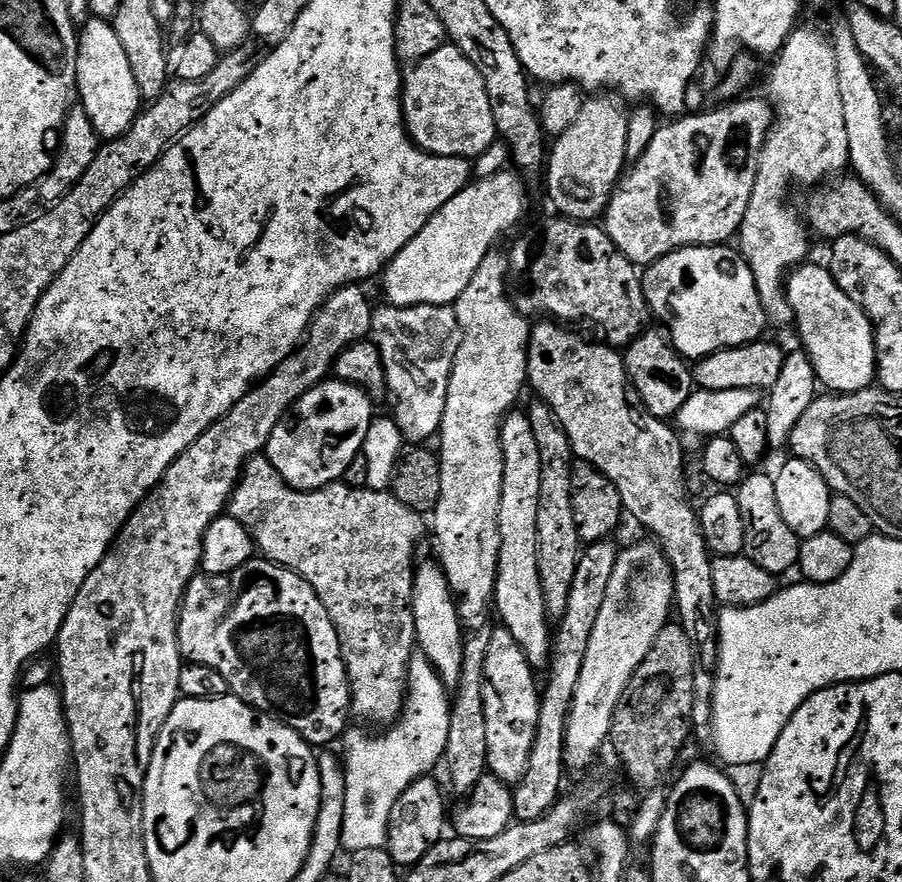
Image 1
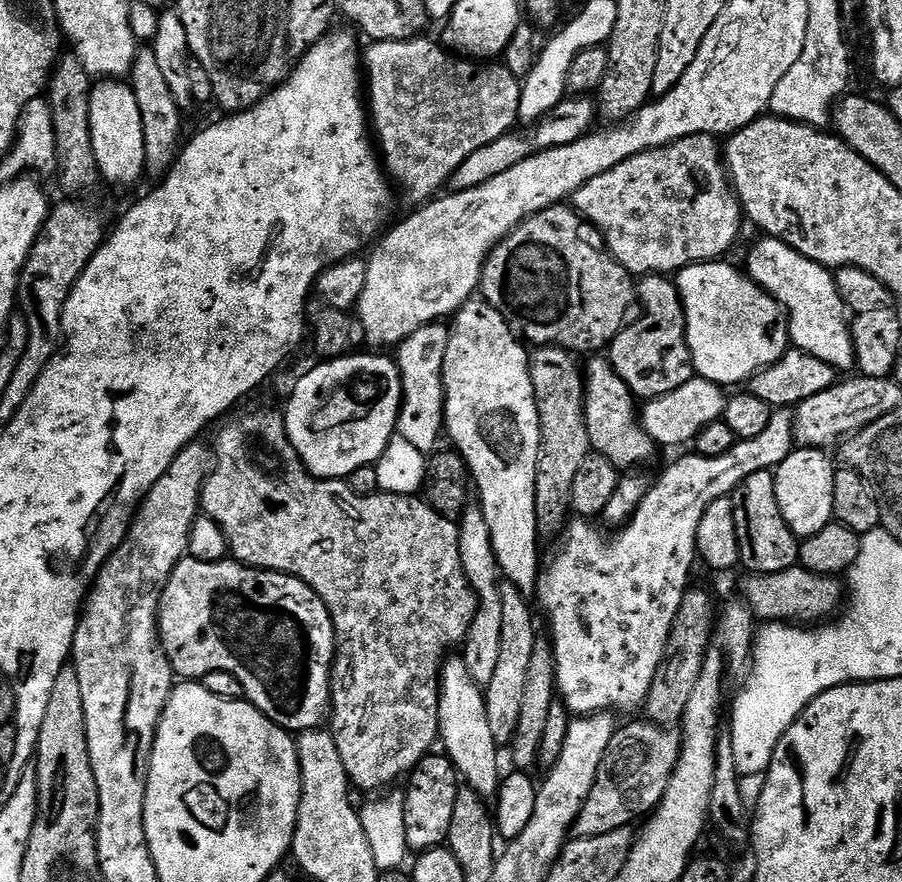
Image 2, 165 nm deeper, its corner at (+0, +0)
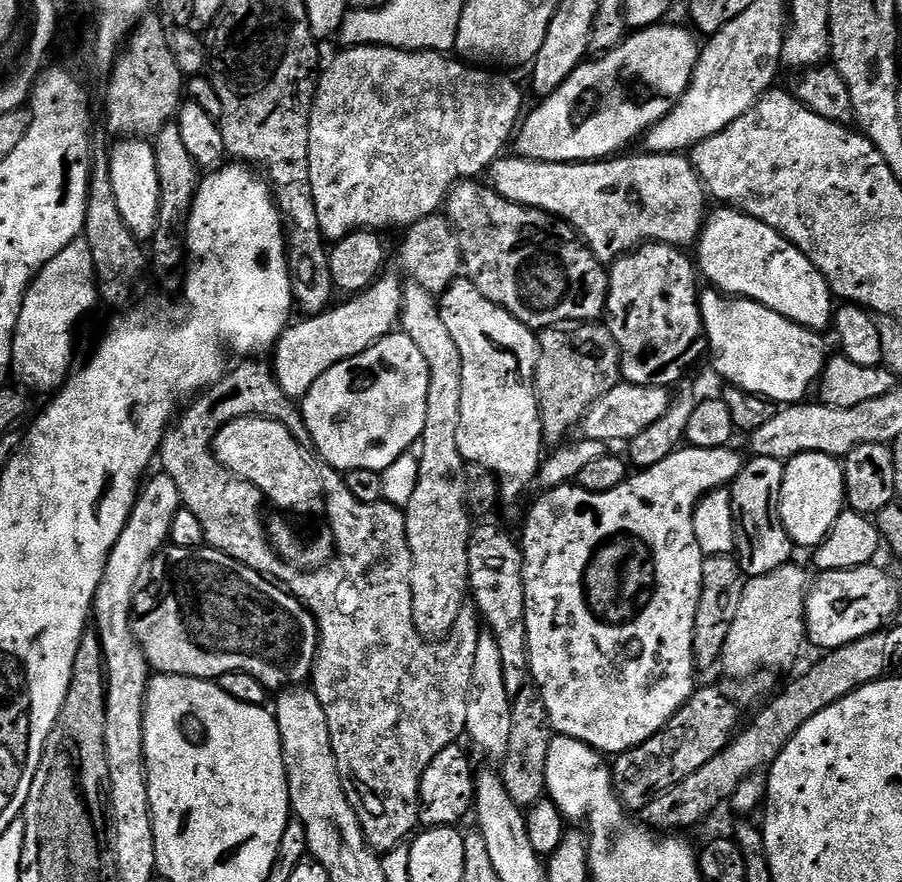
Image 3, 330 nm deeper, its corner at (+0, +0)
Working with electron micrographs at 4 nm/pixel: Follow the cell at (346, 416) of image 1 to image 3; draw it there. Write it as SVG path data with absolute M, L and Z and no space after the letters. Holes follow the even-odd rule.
M394 330L388 336L380 339L372 348L367 348L362 354L358 354L349 360L338 362L334 366L330 366L330 370L326 370L326 374L322 374L312 386L308 393L302 398L302 415L304 418L303 431L308 432L308 436L312 439L314 447L320 451L320 456L324 459L323 463L327 467L339 470L341 473L348 472L374 472L381 474L388 466L400 455L407 453L419 441L422 430L426 426L426 390L428 389L428 368L422 359L422 354L418 350L418 346L414 346L414 342L410 342L410 338L405 332Z

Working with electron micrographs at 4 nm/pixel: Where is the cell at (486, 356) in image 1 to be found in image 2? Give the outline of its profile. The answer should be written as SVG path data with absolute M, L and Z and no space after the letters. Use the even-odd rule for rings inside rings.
M468 506L460 517L460 553L466 578L476 591L476 612L471 622L467 638L462 645L460 657L466 662L466 668L476 684L487 686L494 678L494 669L498 666L502 636L502 602L500 585L502 577L496 567L496 555L490 538L490 526L486 526L484 512L479 506Z

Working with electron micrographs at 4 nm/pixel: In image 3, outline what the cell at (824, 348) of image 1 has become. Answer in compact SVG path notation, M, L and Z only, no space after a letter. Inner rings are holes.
M720 211L724 212L716 212L713 216L711 213L707 217L705 226L700 232L698 247L695 249L699 275L703 279L705 276L712 283L709 285L715 291L732 298L758 302L804 328L821 330L820 328L826 327L827 324L829 327L834 320L834 297L822 273L785 236L775 232L770 226L750 218L744 212Z

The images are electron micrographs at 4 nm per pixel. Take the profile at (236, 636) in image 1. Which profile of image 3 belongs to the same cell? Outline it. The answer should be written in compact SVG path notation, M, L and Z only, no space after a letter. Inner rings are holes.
M207 546L193 549L172 548L169 553L168 576L164 576L160 580L161 586L164 587L160 592L160 601L145 616L137 615L132 622L132 632L136 635L136 641L140 643L140 649L144 651L149 669L166 676L193 676L199 680L210 681L215 681L227 672L245 672L254 678L258 678L258 682L262 682L265 688L269 690L287 690L293 686L300 686L311 677L312 667L316 661L316 646L318 643L316 619L291 592L285 590L279 583L262 577L254 570L234 562L225 552L218 552L215 548Z

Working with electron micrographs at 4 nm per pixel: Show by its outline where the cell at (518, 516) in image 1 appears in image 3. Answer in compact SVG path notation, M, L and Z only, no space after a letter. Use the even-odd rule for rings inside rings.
M467 278L457 279L439 297L442 322L458 346L462 366L462 404L458 414L458 450L464 461L486 466L499 478L500 495L506 501L516 500L536 479L542 463L540 447L546 444L544 428L540 425L540 407L536 401L536 354L538 336L514 314L490 302Z

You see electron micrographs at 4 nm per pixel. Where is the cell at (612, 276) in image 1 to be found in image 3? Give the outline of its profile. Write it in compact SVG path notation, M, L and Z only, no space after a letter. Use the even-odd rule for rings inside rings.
M462 180L448 193L446 219L460 247L460 263L468 281L490 302L502 306L518 322L533 330L576 326L581 322L596 322L608 307L608 268L578 239L571 224L527 208L525 204L511 204L491 187L483 188L476 180Z

